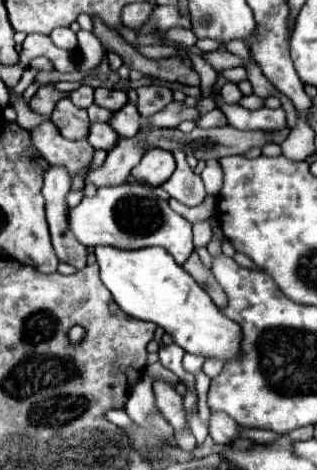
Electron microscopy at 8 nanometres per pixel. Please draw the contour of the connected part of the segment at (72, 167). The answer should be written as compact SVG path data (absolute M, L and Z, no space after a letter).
M41 122L29 132L31 132L31 144L41 152L41 156L51 166L67 168L71 178L75 178L93 160L95 150L87 140L79 142L65 140L63 136L59 136L59 130L53 126L53 122Z

